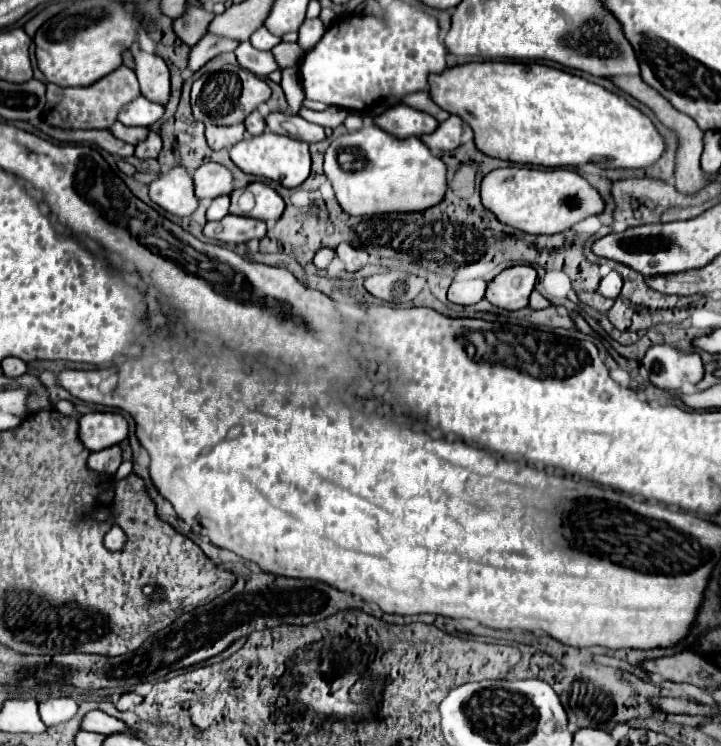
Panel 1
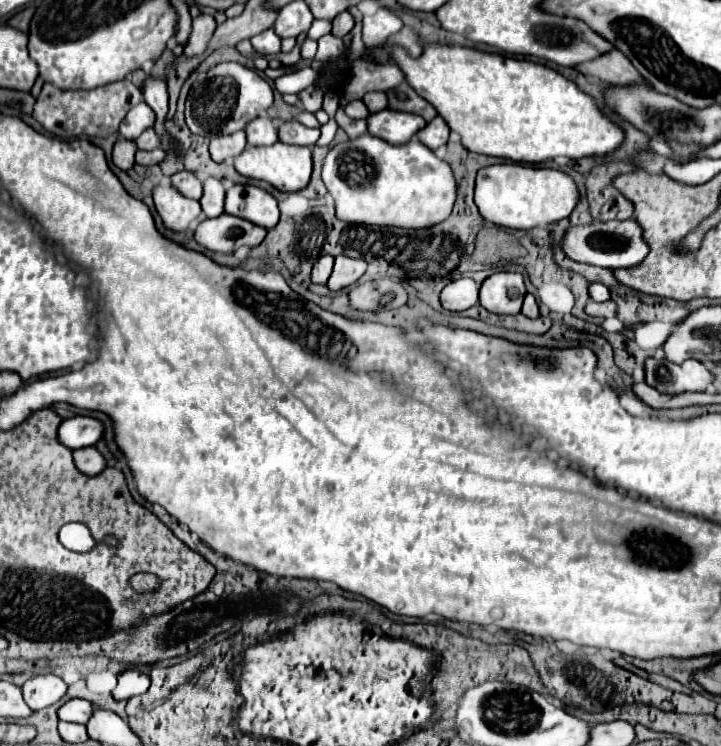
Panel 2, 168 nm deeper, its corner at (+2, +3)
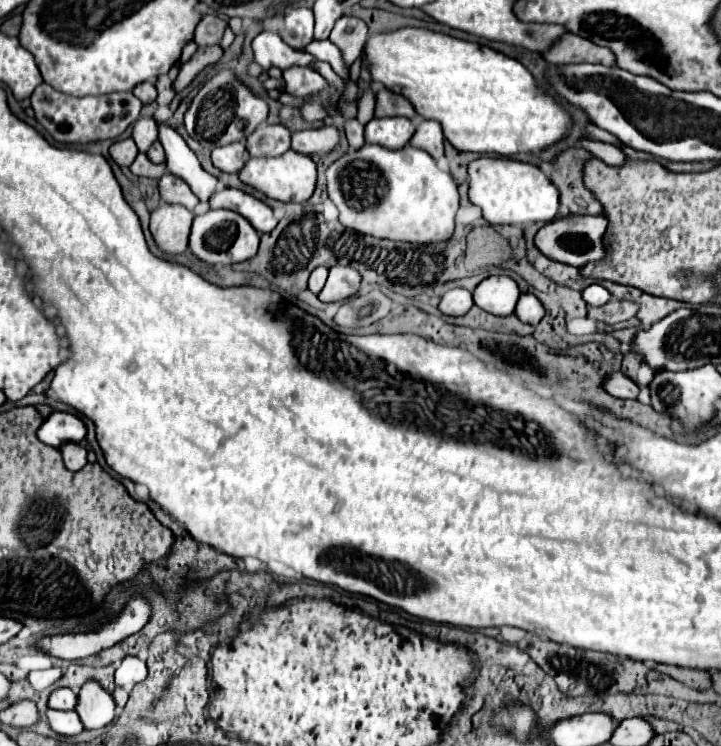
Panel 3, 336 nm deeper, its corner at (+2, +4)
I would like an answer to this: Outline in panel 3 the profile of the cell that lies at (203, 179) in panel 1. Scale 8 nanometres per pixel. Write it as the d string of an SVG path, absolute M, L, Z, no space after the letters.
M166 173L160 177L158 191L160 191L160 199L166 203L184 205L190 211L194 211L194 207L198 205L198 197L190 191L190 187L180 177L176 177L172 173Z

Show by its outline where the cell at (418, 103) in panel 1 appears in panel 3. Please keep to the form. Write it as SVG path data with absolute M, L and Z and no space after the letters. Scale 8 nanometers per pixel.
M382 87L376 91L374 117L408 117L408 119L414 119L418 115L416 115L414 107L402 95L396 95L396 93L386 91Z

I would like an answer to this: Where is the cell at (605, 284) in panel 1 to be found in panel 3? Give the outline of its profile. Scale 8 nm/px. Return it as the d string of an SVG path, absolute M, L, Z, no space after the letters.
M590 285L590 287L586 287L584 291L582 291L582 299L588 303L588 305L592 305L592 307L600 307L600 305L604 305L604 303L608 303L610 301L610 293L606 291L606 289L602 289L600 285Z

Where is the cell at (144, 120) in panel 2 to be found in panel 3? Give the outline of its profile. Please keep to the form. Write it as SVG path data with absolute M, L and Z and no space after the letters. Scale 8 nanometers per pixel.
M152 117L148 119L138 119L134 123L134 131L132 131L132 139L138 145L140 153L146 153L150 149L150 145L158 139L158 125Z

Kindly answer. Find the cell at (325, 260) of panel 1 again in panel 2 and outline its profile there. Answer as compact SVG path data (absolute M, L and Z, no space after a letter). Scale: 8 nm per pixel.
M320 256L318 262L312 268L312 282L324 284L330 278L330 274L332 274L332 264L334 264L332 256Z

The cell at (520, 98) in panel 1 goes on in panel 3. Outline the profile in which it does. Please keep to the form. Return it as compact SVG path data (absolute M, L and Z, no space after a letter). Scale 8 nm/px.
M402 27L370 35L360 61L368 65L374 83L406 95L422 119L438 121L458 151L538 153L560 141L570 127L564 107L536 87L522 63L486 45L420 27Z

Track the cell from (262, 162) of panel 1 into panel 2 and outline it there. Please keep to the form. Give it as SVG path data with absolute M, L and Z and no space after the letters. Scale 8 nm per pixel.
M270 144L270 146L246 146L242 154L234 158L234 168L248 178L270 182L280 192L302 190L312 174L312 154L308 146L290 146L290 144Z

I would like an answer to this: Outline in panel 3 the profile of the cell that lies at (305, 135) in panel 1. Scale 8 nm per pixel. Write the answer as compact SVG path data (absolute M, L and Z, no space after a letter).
M320 127L292 133L292 149L302 155L324 155L330 153L340 141L336 127Z

